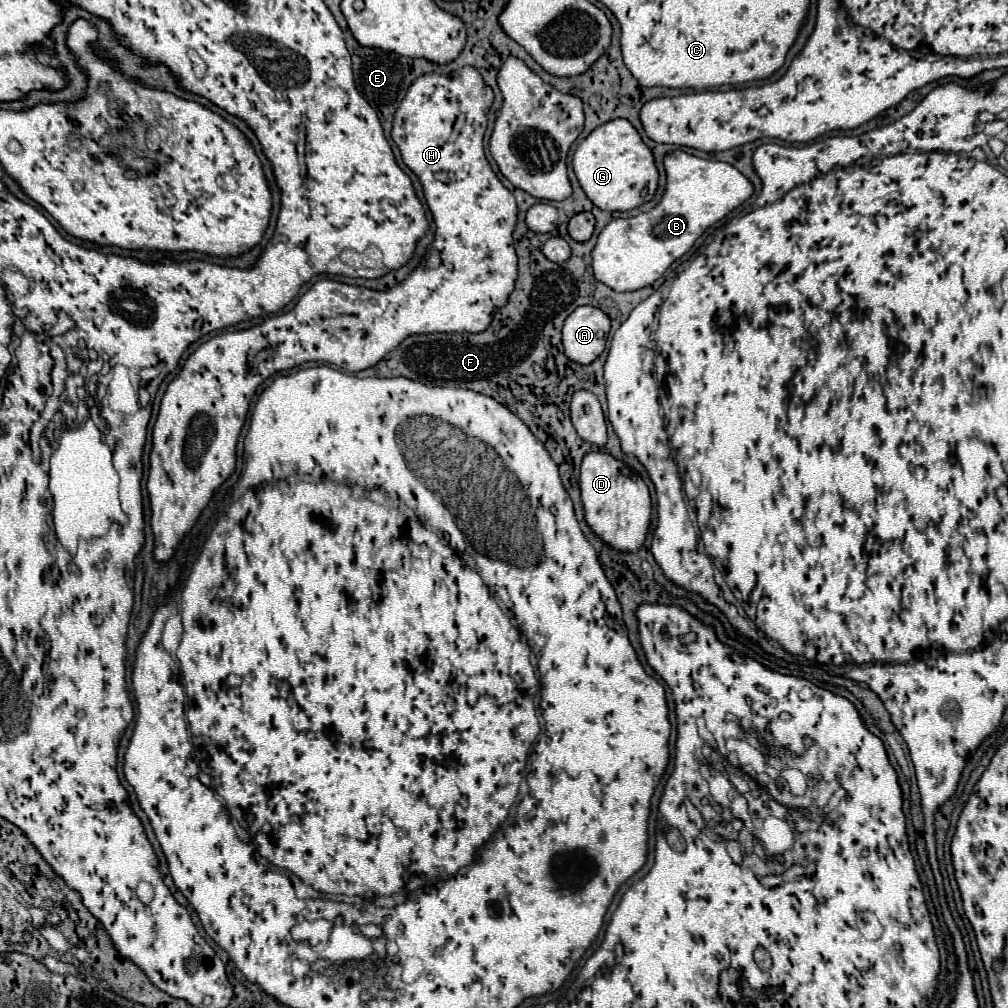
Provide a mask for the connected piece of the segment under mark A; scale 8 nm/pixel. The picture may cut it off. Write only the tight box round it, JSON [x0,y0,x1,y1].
[563,307,611,365]

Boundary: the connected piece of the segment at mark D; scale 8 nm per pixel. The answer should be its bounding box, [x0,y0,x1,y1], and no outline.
[579,451,651,551]

